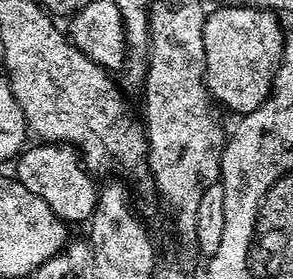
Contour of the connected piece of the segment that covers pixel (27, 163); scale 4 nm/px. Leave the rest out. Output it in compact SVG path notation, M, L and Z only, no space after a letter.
M43 142L42 147L27 146L17 156L18 175L16 181L28 189L28 193L36 193L56 217L73 225L81 221L89 220L94 213L94 206L98 200L99 188L94 187L95 180L91 172L87 171L81 158L69 146L55 145Z

